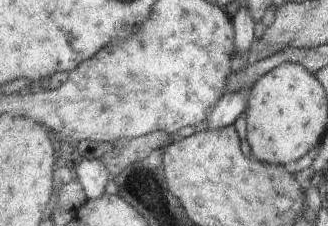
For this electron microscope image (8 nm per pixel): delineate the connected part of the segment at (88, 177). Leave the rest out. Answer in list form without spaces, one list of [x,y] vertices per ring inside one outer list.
[[[75,158],[76,165],[73,174],[79,180],[88,199],[97,199],[104,193],[110,173],[97,159]]]

